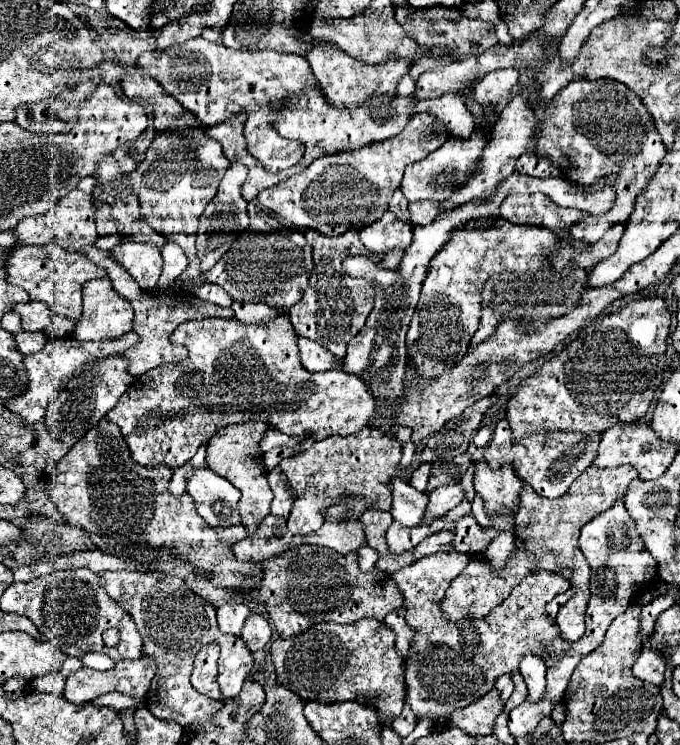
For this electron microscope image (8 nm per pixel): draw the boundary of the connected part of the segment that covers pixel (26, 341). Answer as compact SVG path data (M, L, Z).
M17 332L15 342L23 354L35 354L45 346L47 336L45 332Z

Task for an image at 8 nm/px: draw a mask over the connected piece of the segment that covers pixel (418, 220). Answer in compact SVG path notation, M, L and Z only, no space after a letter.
M413 202L409 204L409 214L411 214L411 222L415 226L427 226L429 222L433 222L433 218L437 218L437 214L441 212L441 204L439 202Z

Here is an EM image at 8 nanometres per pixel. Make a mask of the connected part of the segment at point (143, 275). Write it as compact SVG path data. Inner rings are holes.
M123 242L117 244L111 254L137 280L143 290L155 290L163 268L161 252L155 246Z

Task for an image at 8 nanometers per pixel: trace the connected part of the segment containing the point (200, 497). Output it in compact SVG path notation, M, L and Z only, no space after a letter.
M209 466L193 470L193 476L187 484L187 494L193 496L195 506L201 510L201 518L217 526L235 526L241 524L237 502L241 492L225 478L219 478Z

